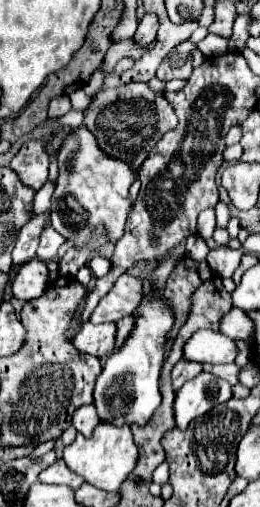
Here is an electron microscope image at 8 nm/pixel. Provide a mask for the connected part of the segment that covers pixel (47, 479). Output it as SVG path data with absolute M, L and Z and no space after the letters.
M56 460L52 466L48 466L42 474L40 474L40 482L44 484L66 484L72 490L76 490L78 486L82 486L84 478L76 472L72 472L64 460Z

